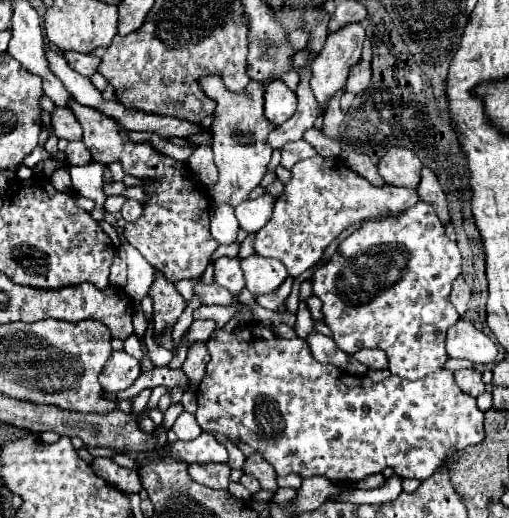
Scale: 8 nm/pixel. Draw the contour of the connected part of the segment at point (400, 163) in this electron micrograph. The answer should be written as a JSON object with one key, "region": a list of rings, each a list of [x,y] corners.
{"region":[[[392,147],[378,163],[378,171],[382,179],[390,185],[416,189],[420,183],[422,163],[420,159],[404,147]]]}

